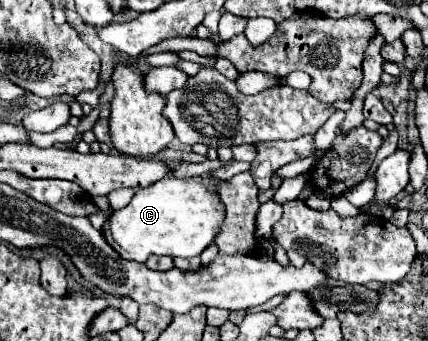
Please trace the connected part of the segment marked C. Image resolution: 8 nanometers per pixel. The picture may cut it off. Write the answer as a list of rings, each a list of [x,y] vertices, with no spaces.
[[[167,176],[147,188],[139,188],[125,208],[113,212],[109,220],[111,234],[105,232],[105,238],[119,256],[141,264],[151,254],[171,258],[199,256],[219,234],[227,216],[219,196],[221,184],[223,180],[215,176],[193,176],[185,180]]]

